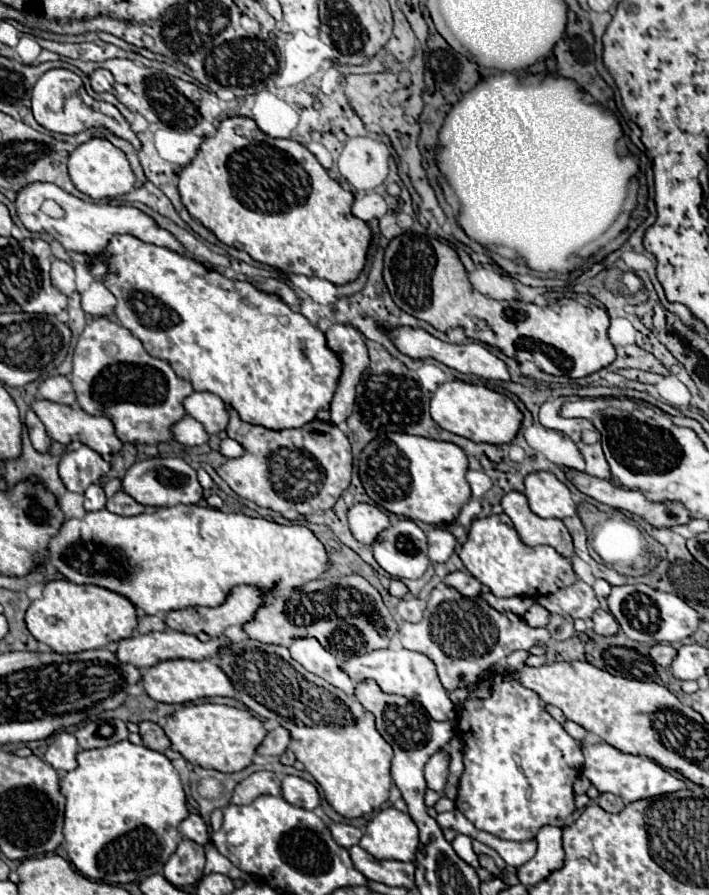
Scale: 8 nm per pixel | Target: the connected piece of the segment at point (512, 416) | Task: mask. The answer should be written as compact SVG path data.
M458 379L438 385L438 389L432 393L430 399L430 415L442 429L450 433L456 433L476 443L494 443L494 445L510 443L516 437L522 421L522 413L516 409L514 401L508 399L506 395L496 393L484 385L472 385Z

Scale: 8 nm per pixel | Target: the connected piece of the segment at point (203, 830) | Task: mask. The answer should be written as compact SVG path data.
M190 815L180 823L180 833L190 839L196 841L198 845L206 845L208 843L208 827L202 821L200 815Z

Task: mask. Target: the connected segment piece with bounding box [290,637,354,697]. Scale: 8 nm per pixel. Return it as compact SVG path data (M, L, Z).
M314 637L296 639L290 645L290 655L294 661L298 661L306 671L326 679L330 685L342 689L346 695L354 697L354 683L350 677L338 669L338 659L330 655Z

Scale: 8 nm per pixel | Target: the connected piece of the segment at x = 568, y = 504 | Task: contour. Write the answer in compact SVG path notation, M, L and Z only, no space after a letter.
M532 473L524 479L526 491L524 495L530 501L530 509L538 517L574 517L576 515L576 503L572 501L570 489L558 481L552 473Z

